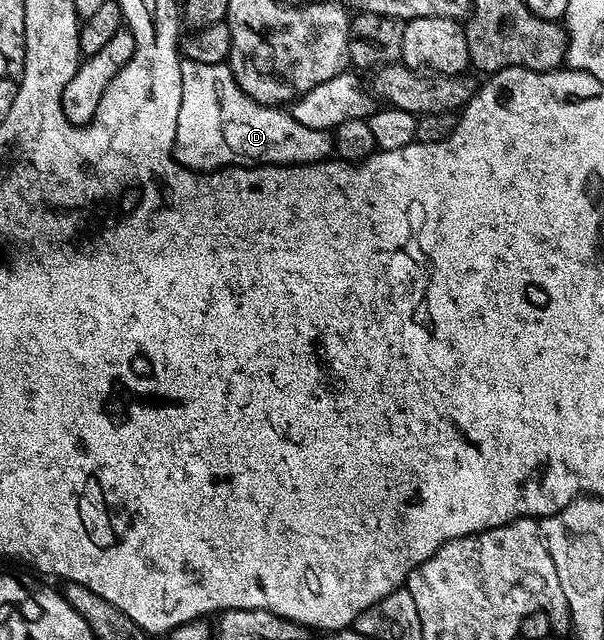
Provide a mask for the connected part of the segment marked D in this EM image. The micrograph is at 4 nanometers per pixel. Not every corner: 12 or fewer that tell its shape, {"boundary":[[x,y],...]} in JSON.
{"boundary":[[182,59],[173,157],[192,172],[315,164],[329,132]]}

